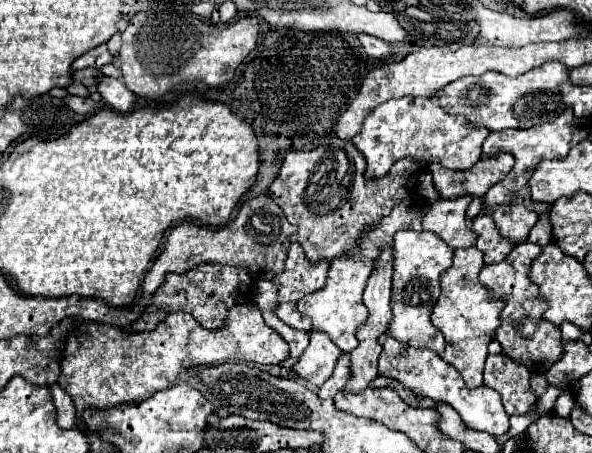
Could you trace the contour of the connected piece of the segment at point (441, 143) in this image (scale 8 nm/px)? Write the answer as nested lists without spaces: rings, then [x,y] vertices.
[[[400,97],[378,105],[366,117],[362,131],[352,139],[352,143],[368,163],[364,173],[366,179],[374,179],[386,175],[390,167],[404,157],[410,157],[424,167],[430,163],[440,163],[442,167],[454,171],[470,169],[480,159],[486,137],[488,131],[482,131],[482,127],[470,127],[462,115],[446,113],[436,99]]]

